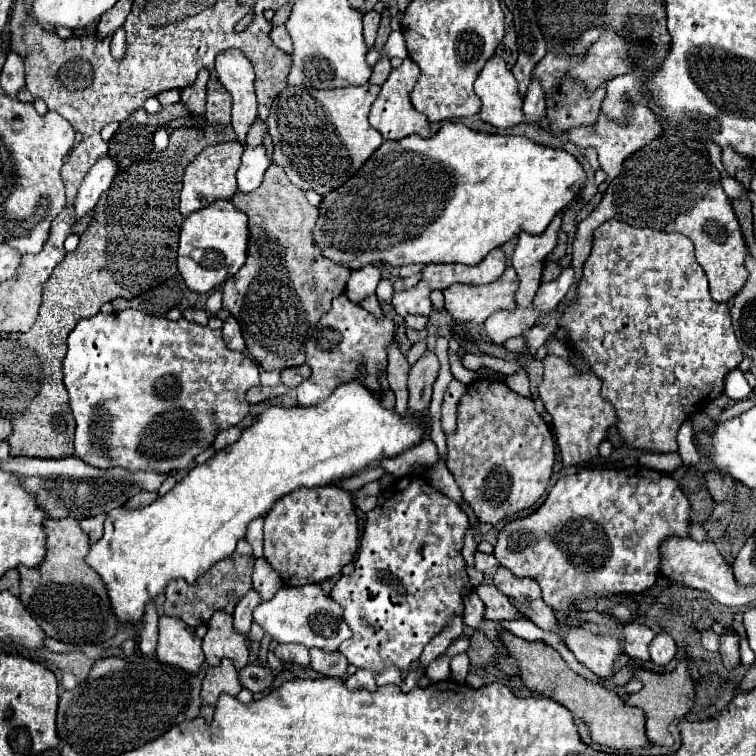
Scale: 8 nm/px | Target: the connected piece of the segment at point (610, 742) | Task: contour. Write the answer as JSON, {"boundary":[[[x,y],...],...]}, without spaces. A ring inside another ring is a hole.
{"boundary":[[[505,632],[501,636],[501,642],[507,648],[507,654],[519,662],[523,684],[531,692],[543,694],[543,696],[563,704],[575,716],[575,720],[583,720],[589,728],[589,736],[593,742],[597,742],[601,746],[609,746],[613,750],[651,746],[651,742],[645,734],[645,712],[641,708],[627,706],[621,700],[621,696],[579,676],[577,672],[573,672],[561,658],[561,654],[543,642],[519,640],[517,636],[513,636],[509,632]]]}

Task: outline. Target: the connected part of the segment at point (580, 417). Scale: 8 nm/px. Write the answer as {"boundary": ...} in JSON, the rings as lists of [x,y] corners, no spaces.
{"boundary":[[[547,356],[543,380],[539,382],[539,396],[545,410],[553,418],[553,430],[565,466],[577,466],[599,456],[599,444],[605,440],[611,426],[617,422],[617,412],[601,396],[601,382],[591,370],[577,370],[569,360]]]}

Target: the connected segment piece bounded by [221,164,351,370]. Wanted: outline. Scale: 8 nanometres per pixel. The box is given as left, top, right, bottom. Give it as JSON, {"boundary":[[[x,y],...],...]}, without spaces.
{"boundary":[[[271,164],[265,172],[263,184],[251,194],[235,194],[233,204],[249,216],[249,254],[243,268],[231,276],[223,288],[223,308],[227,308],[239,322],[249,354],[263,370],[285,370],[305,362],[305,342],[309,330],[315,328],[319,318],[329,310],[331,300],[343,294],[349,280],[349,268],[331,262],[323,256],[321,248],[315,246],[313,230],[319,218],[319,208],[311,206],[305,192],[289,182],[283,168]]]}

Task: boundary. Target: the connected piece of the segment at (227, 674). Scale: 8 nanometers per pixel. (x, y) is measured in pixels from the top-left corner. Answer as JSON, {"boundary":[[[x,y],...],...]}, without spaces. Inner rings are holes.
{"boundary":[[[223,660],[221,666],[215,668],[207,668],[207,674],[203,678],[203,690],[201,690],[201,698],[203,698],[203,706],[201,706],[201,716],[205,718],[205,722],[209,724],[213,720],[213,712],[215,712],[215,702],[219,698],[219,694],[231,694],[237,696],[241,692],[241,684],[239,684],[239,674],[233,666],[231,660]]]}

